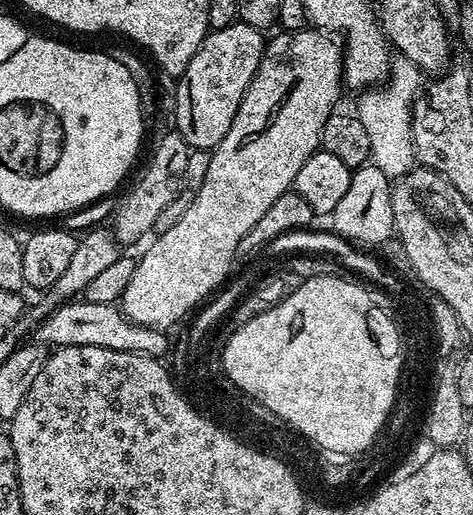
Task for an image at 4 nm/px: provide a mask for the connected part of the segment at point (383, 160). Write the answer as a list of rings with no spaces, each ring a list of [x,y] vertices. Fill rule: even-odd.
[[[396,54],[392,58],[392,71],[379,86],[373,86],[359,93],[360,101],[354,107],[354,114],[362,122],[366,135],[370,138],[371,163],[382,170],[389,178],[405,176],[417,167],[414,138],[412,137],[412,114],[421,91],[420,67],[410,58]]]

